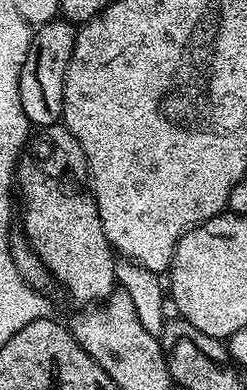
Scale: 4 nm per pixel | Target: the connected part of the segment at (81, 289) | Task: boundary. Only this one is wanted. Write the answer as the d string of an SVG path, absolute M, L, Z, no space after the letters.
M62 123L39 128L23 145L17 165L17 192L18 195L19 192L23 195L22 235L27 237L31 249L47 269L48 277L52 281L56 280L67 291L68 298L76 300L79 306L106 301L117 288L117 256L111 243L105 238L105 230L101 226L101 218L95 205L95 194L89 187L87 156L81 150L81 142L77 142L77 138L73 138L71 131Z

